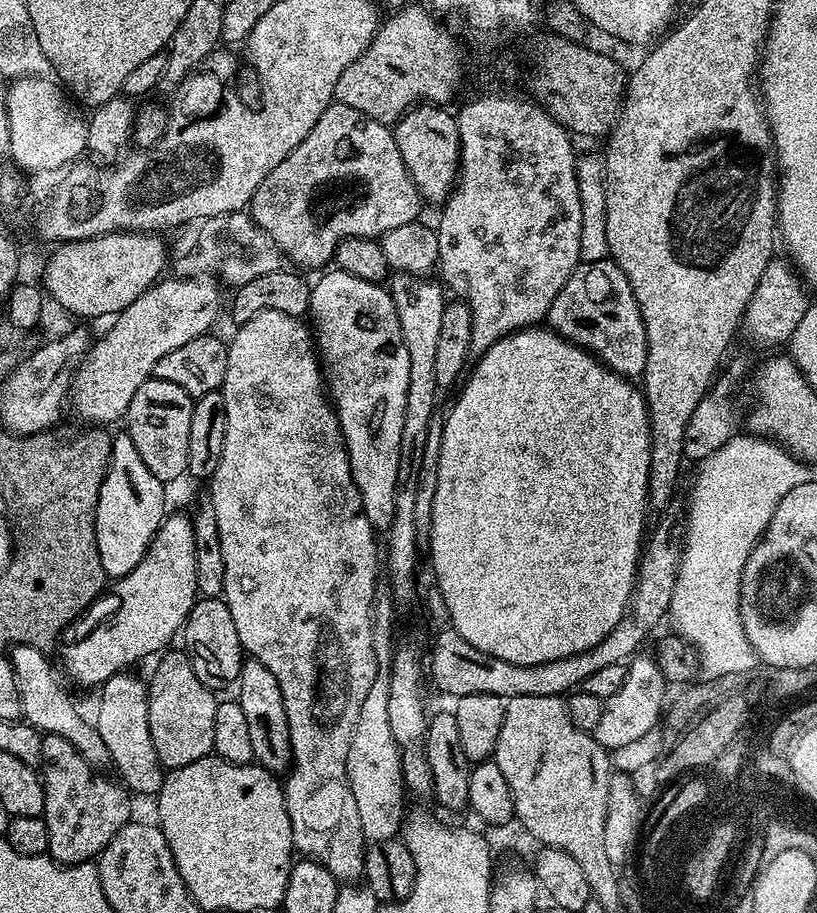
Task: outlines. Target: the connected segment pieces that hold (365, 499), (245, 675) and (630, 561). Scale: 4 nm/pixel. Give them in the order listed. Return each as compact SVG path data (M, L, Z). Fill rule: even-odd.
M339 270L328 271L317 284L311 285L308 312L312 316L314 347L344 435L364 513L370 518L370 526L384 534L394 522L398 450L402 446L406 386L410 386L410 354L406 354L406 342L402 342L402 326L398 326L391 291L375 280L354 278L354 274Z
M248 658L240 668L238 702L242 706L242 714L246 717L250 733L250 742L254 749L253 761L269 772L279 773L279 768L287 769L292 762L290 746L290 726L286 722L286 706L282 702L282 689L274 674L262 666L262 662Z
M533 326L530 328L521 328L518 332L509 332L503 336L498 342L494 342L494 346L490 346L490 350L486 350L483 356L475 361L476 369L472 373L467 373L466 379L463 381L464 389L460 392L460 397L452 404L452 409L447 410L444 417L444 433L442 434L441 456L438 458L438 490L434 490L434 506L432 507L432 529L430 530L430 538L426 545L427 551L432 551L432 572L434 575L434 583L442 590L442 598L446 598L446 610L450 610L451 627L462 638L466 638L466 642L470 642L470 646L478 646L478 650L482 650L486 654L494 654L494 658L502 658L506 662L514 662L522 666L530 666L538 662L554 662L558 658L570 658L574 654L582 654L586 650L590 650L594 646L598 646L598 642L602 642L602 638L606 638L606 634L610 634L610 630L614 630L614 626L618 626L618 622L623 618L624 612L628 609L628 603L632 597L633 590L636 589L636 568L640 565L640 557L642 549L646 544L646 528L644 532L644 522L646 514L649 515L648 507L648 483L650 482L650 422L648 421L648 402L644 399L644 393L639 387L636 388L631 379L619 376L617 372L611 372L601 360L597 360L592 353L587 352L584 348L571 344L568 340L562 339L557 332L549 330L544 326Z

